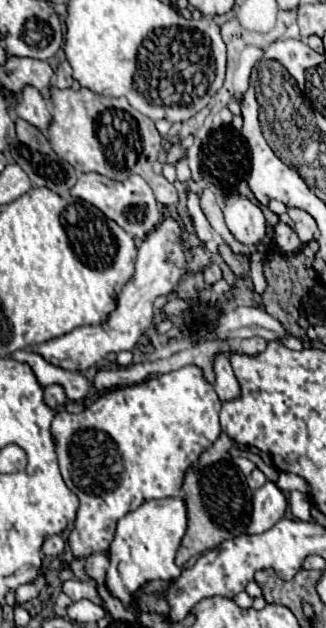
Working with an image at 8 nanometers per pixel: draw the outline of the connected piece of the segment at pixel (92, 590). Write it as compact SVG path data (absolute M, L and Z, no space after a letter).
M68 579L62 583L62 591L72 599L72 601L80 601L80 599L90 599L98 605L102 605L98 593L96 593L96 581L78 581L78 579Z

